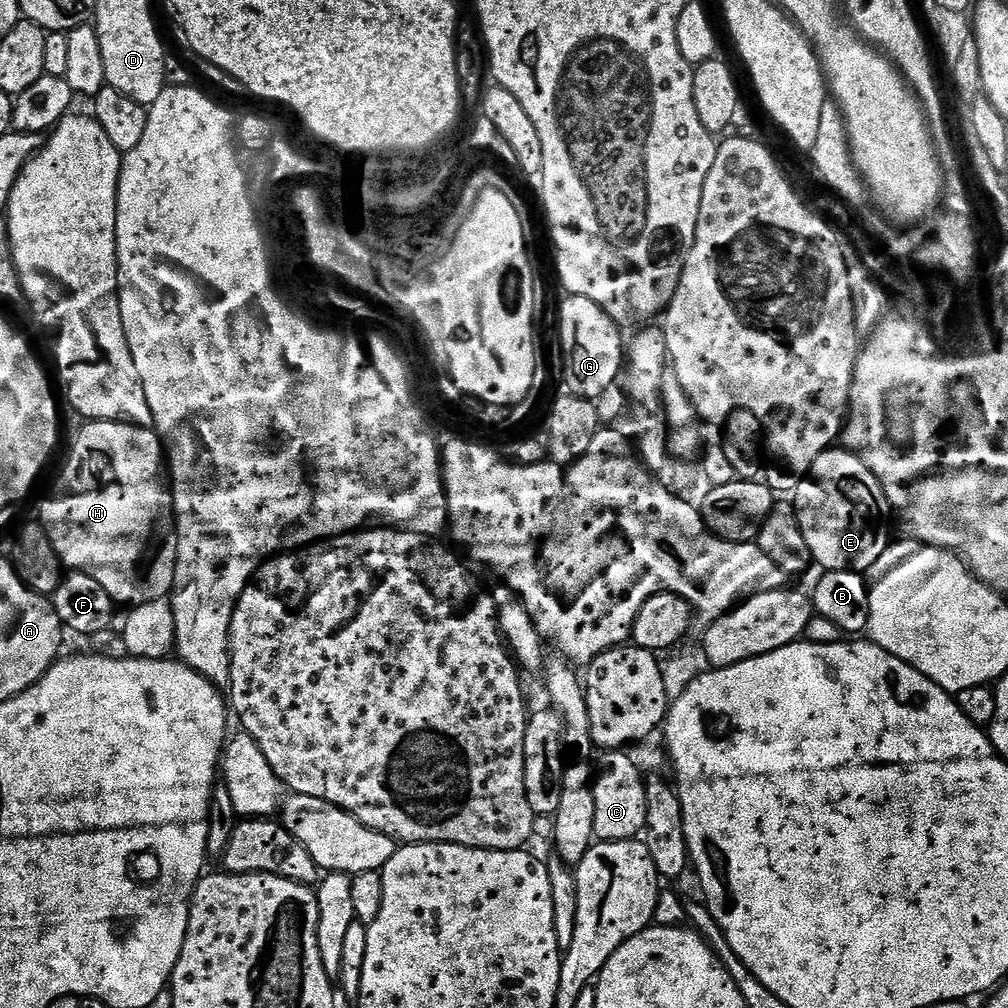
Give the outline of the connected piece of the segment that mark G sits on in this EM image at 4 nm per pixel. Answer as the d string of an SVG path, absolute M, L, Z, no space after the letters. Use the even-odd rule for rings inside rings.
M565 295L563 299L560 304L560 348L564 351L564 380L568 383L566 388L576 396L597 401L606 386L621 379L622 369L626 364L626 340L620 337L620 325L608 317L602 306L594 306L590 298Z

